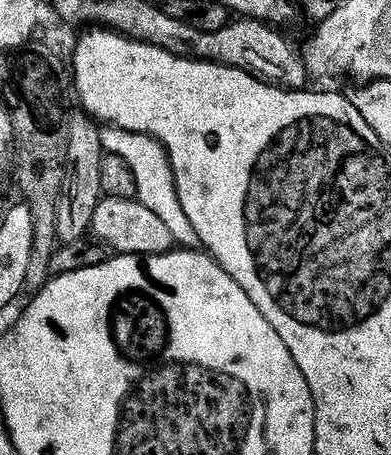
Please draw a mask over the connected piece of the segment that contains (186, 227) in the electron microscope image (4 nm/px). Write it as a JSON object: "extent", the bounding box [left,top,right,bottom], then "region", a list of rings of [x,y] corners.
{"extent":[100,127,200,249],"region":[[[104,127],[101,128],[100,134],[105,153],[113,153],[118,155],[118,159],[126,159],[126,164],[130,166],[130,171],[134,171],[134,179],[138,182],[137,198],[146,207],[150,207],[150,211],[154,211],[154,215],[158,215],[158,219],[162,219],[162,223],[166,223],[173,242],[185,249],[196,249],[200,245],[200,240],[194,231],[194,223],[190,223],[186,219],[186,211],[182,211],[180,206],[172,165],[168,161],[168,153],[164,150],[163,145],[152,137],[141,133],[131,133],[125,129]]]}

